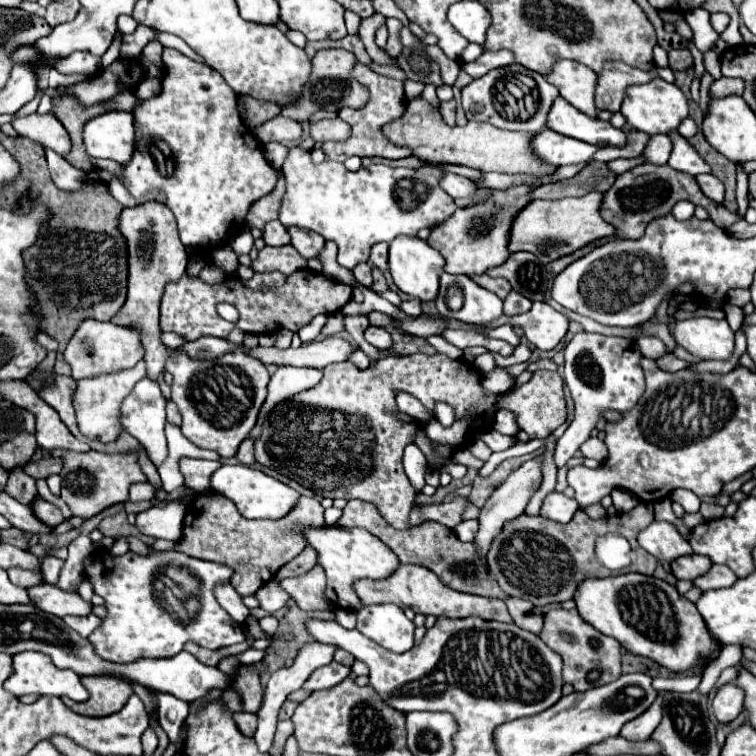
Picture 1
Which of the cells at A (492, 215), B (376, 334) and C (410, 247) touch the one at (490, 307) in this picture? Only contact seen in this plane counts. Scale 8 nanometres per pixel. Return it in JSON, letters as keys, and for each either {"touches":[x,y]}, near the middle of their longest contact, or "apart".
{"A":{"touches":[456,274]},"B":"apart","C":{"touches":[439,285]}}

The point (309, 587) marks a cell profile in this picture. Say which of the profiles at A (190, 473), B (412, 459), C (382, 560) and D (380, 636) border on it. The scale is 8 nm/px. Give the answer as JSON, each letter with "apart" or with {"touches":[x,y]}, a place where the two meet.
{"A":"apart","B":"apart","C":{"touches":[325,584]},"D":"apart"}

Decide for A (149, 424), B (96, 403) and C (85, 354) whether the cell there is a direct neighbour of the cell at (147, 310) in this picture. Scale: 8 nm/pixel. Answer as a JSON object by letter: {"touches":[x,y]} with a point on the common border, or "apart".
{"A":{"touches":[151,378]},"B":{"touches":[145,366]},"C":{"touches":[134,328]}}

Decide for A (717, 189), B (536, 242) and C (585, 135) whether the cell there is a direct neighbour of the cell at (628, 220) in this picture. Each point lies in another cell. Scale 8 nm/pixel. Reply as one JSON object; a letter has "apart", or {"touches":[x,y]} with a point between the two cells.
{"A":{"touches":[705,194]},"B":{"touches":[604,217]},"C":"apart"}

